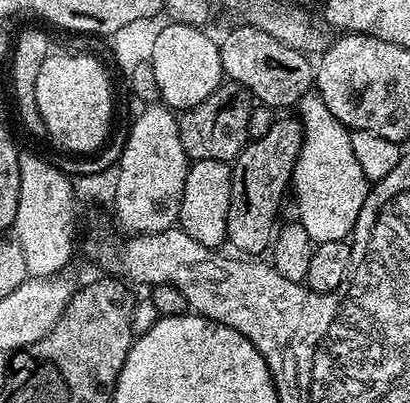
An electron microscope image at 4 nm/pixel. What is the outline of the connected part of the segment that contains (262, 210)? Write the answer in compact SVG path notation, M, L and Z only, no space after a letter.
M279 118L268 133L258 139L247 142L242 148L241 154L235 159L231 168L232 193L229 197L228 225L226 226L226 240L229 246L233 246L239 254L246 257L258 257L269 250L273 242L278 220L278 209L284 197L284 191L289 188L293 180L295 163L299 157L299 151L303 143L303 128L297 118Z

